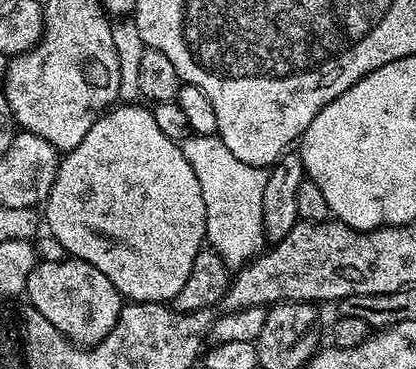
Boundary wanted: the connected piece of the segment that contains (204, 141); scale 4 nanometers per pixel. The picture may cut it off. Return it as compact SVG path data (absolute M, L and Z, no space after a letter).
M190 134L180 145L187 162L191 162L191 170L195 170L195 178L199 178L199 190L203 190L208 247L215 249L227 265L248 264L254 256L261 255L267 244L263 230L263 186L267 186L268 171L239 162L218 135Z

